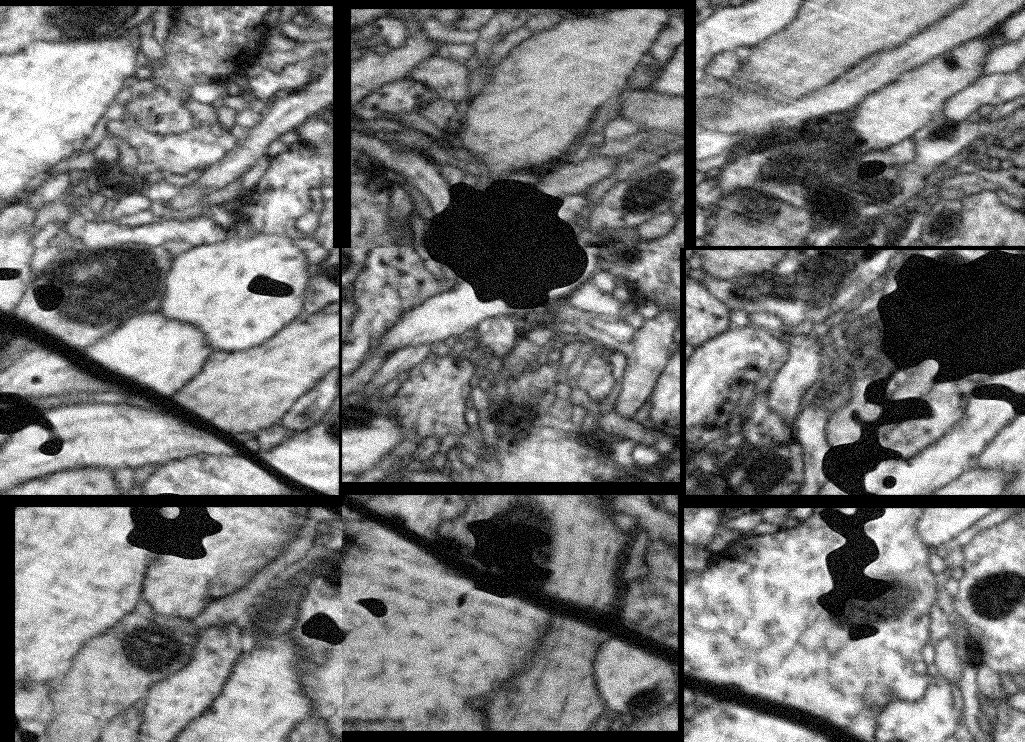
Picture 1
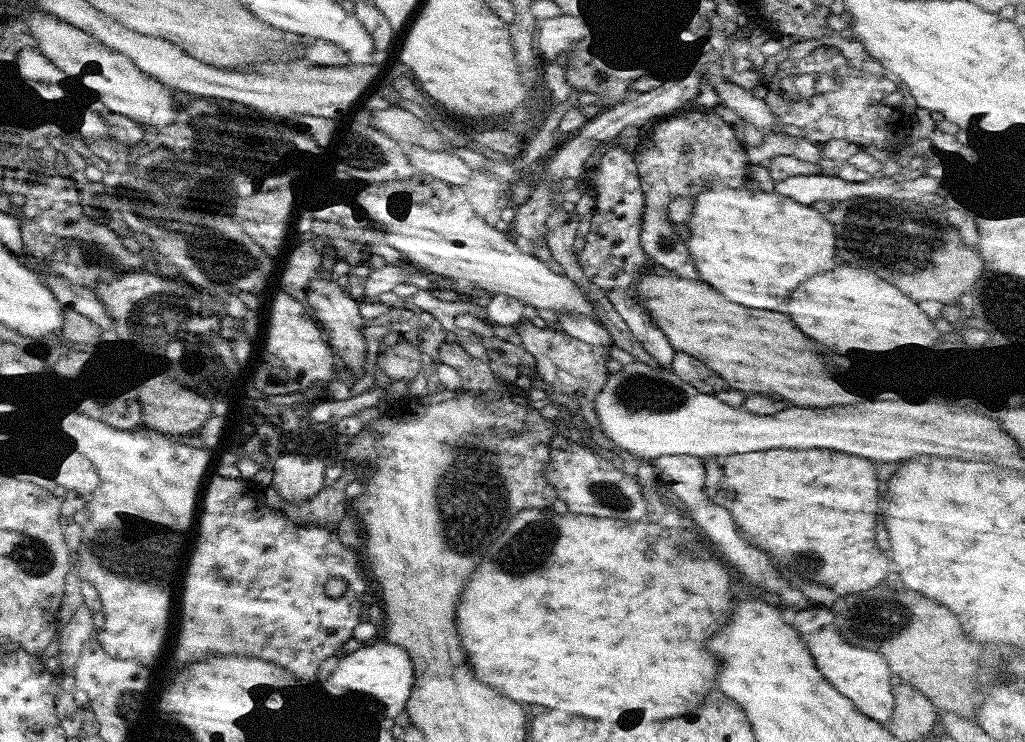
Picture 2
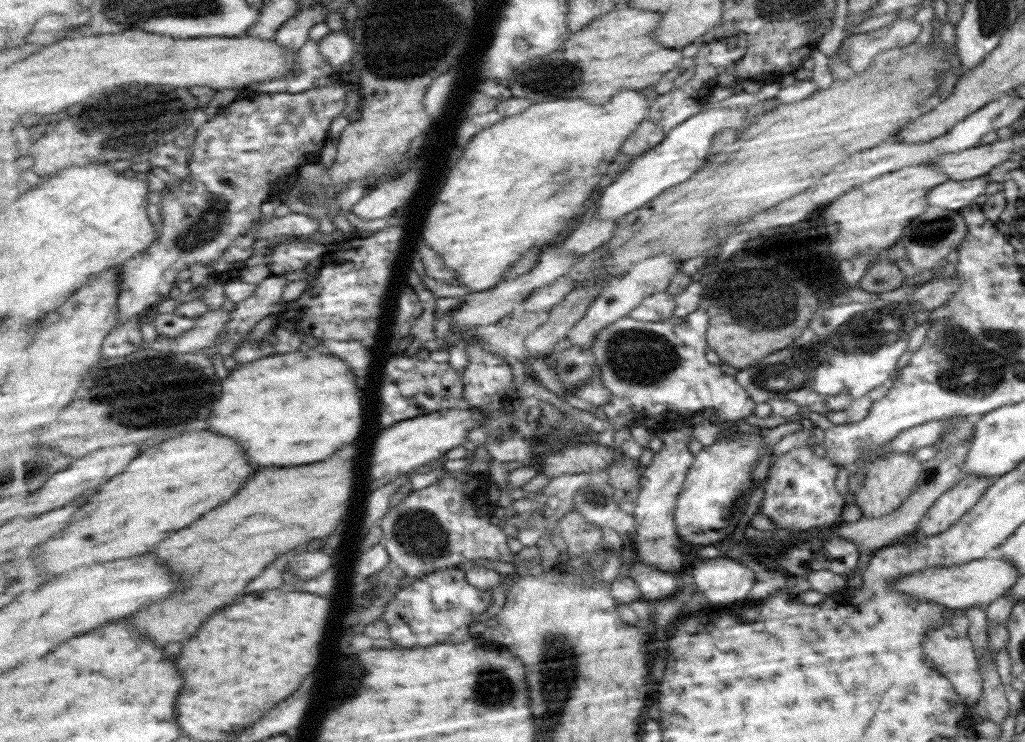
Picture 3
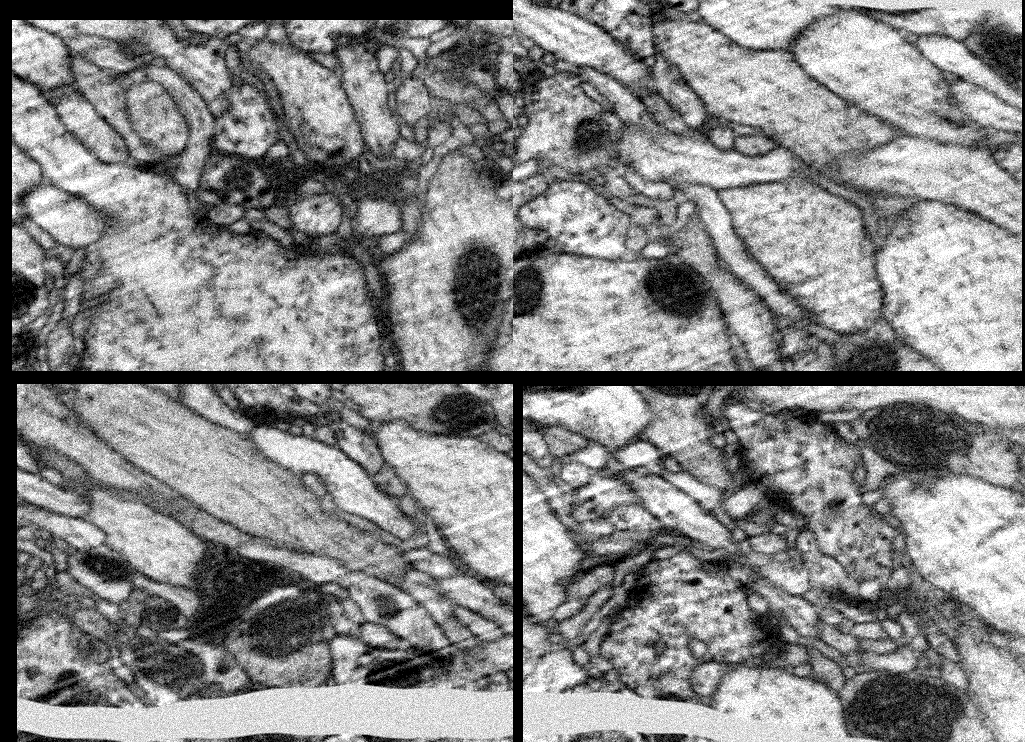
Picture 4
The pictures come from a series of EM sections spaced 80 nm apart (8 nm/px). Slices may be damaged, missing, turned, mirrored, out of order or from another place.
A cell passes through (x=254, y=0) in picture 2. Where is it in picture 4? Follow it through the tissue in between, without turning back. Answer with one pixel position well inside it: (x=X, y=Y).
(x=352, y=493)

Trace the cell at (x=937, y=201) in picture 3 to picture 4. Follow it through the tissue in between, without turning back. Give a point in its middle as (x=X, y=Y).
(x=80, y=535)

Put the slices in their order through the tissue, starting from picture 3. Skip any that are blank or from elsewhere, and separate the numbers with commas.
3, 4, 1, 2

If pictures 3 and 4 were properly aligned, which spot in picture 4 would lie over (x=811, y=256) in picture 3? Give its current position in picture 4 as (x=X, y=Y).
(x=231, y=591)

